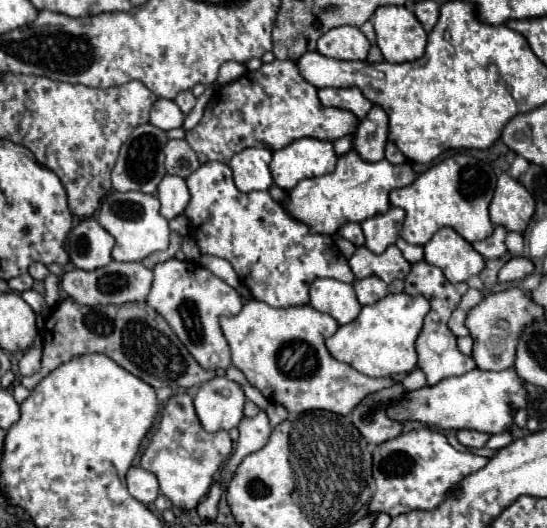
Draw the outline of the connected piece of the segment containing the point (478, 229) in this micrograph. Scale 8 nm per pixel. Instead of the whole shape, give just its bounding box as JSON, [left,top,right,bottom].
[389,155,497,245]

